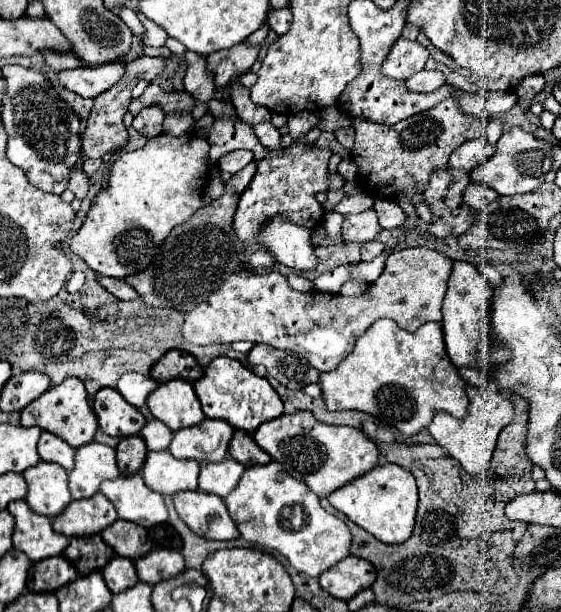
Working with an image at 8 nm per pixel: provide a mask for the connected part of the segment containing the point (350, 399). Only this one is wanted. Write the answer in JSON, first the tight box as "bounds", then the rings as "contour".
{"bounds":[319,319,469,435],"contour":[[[379,319],[365,331],[365,335],[357,339],[355,349],[339,363],[335,371],[321,373],[319,383],[323,389],[323,399],[327,403],[327,409],[333,411],[357,409],[373,417],[379,417],[379,421],[383,421],[389,427],[395,427],[405,435],[413,435],[425,429],[435,417],[435,413],[439,411],[447,411],[463,419],[467,417],[467,407],[469,407],[469,397],[465,393],[467,383],[461,379],[457,367],[451,363],[447,355],[441,323],[425,323],[415,333],[409,333],[391,319]]]}

